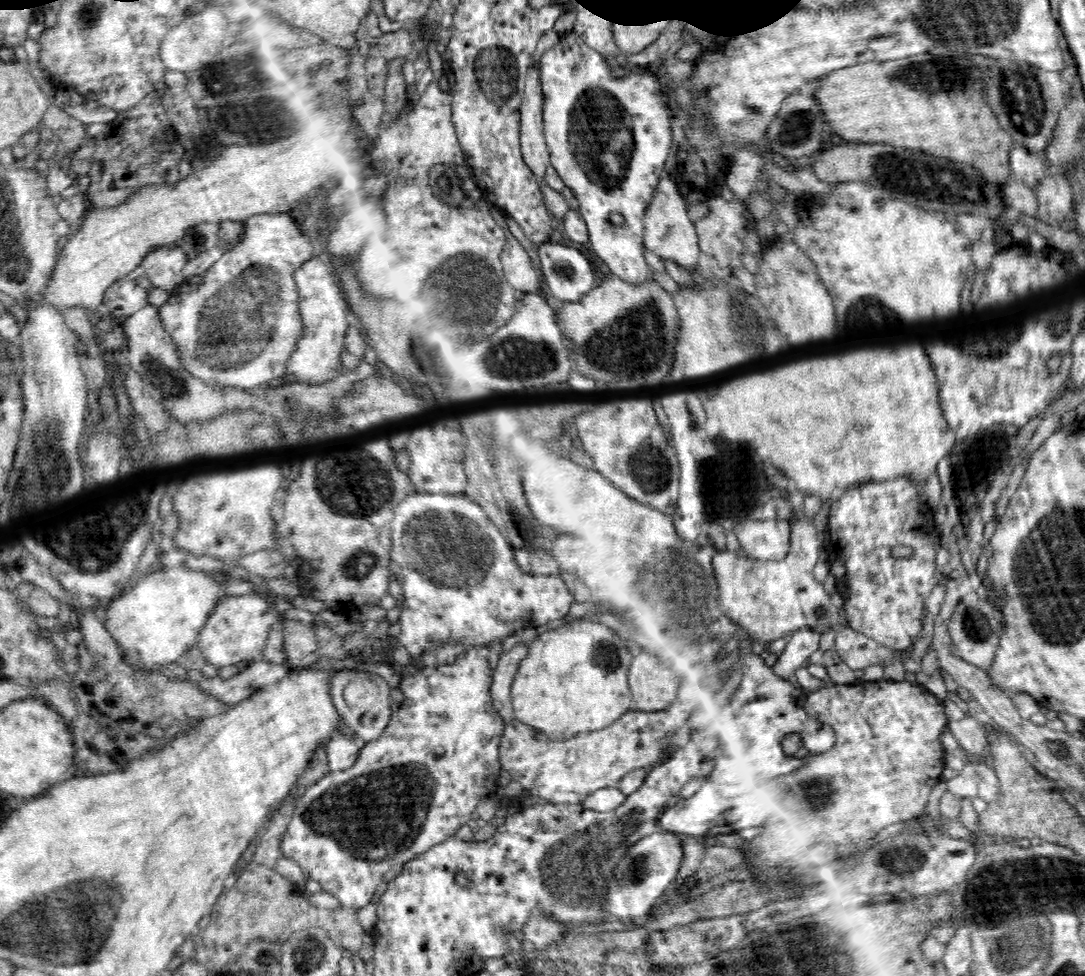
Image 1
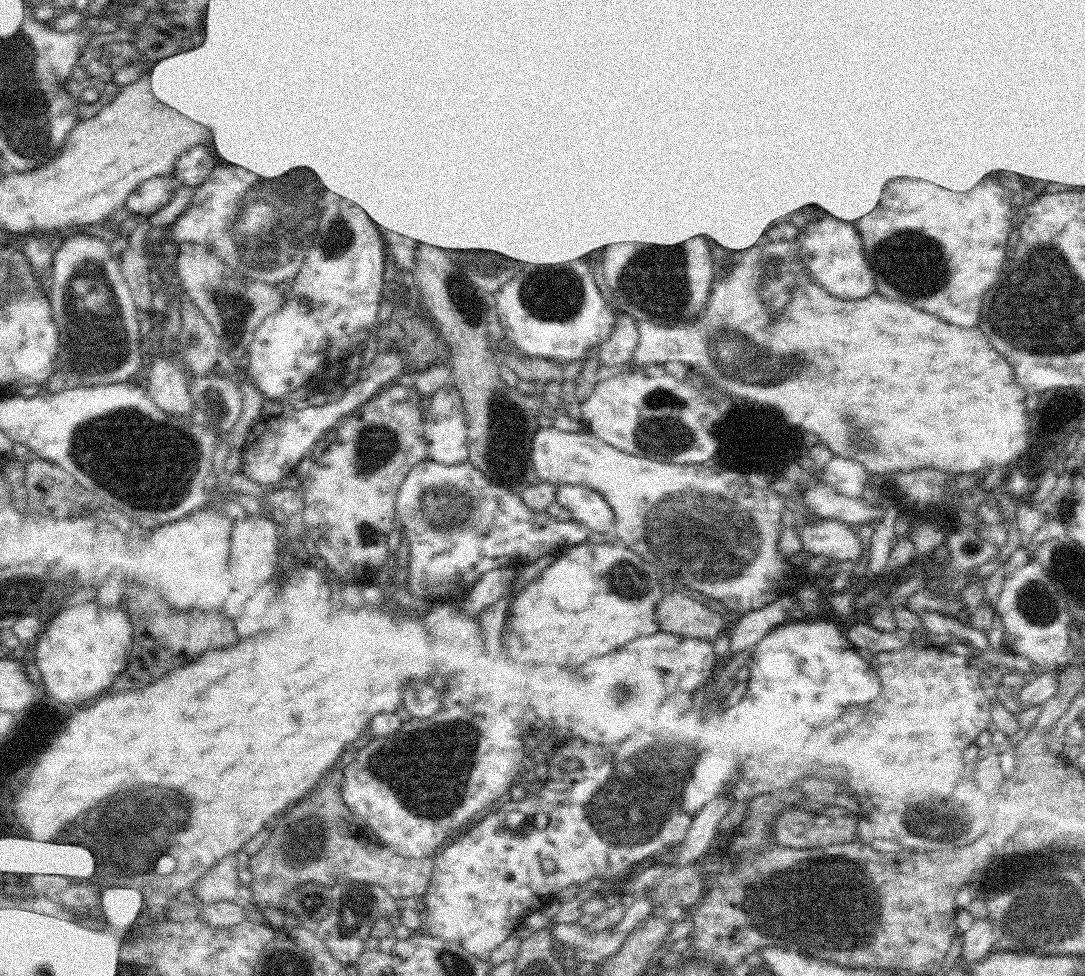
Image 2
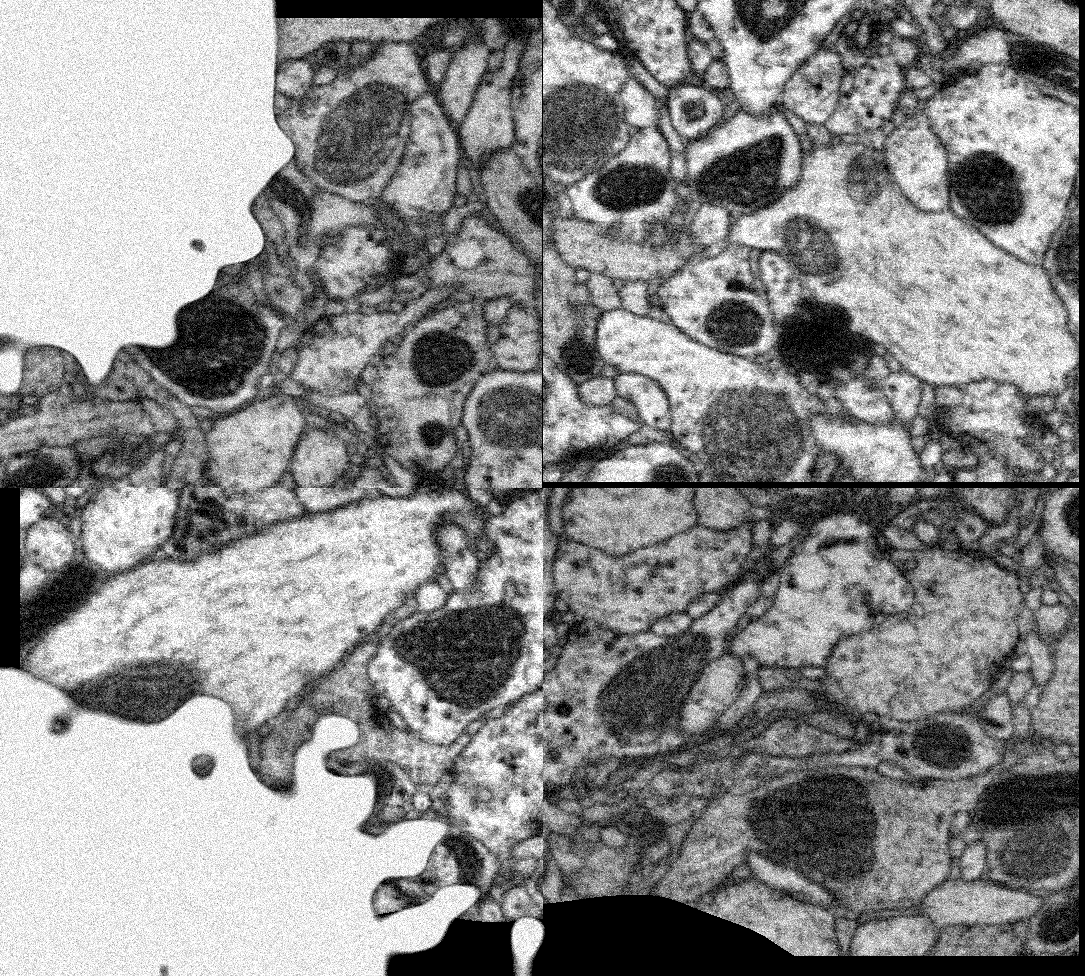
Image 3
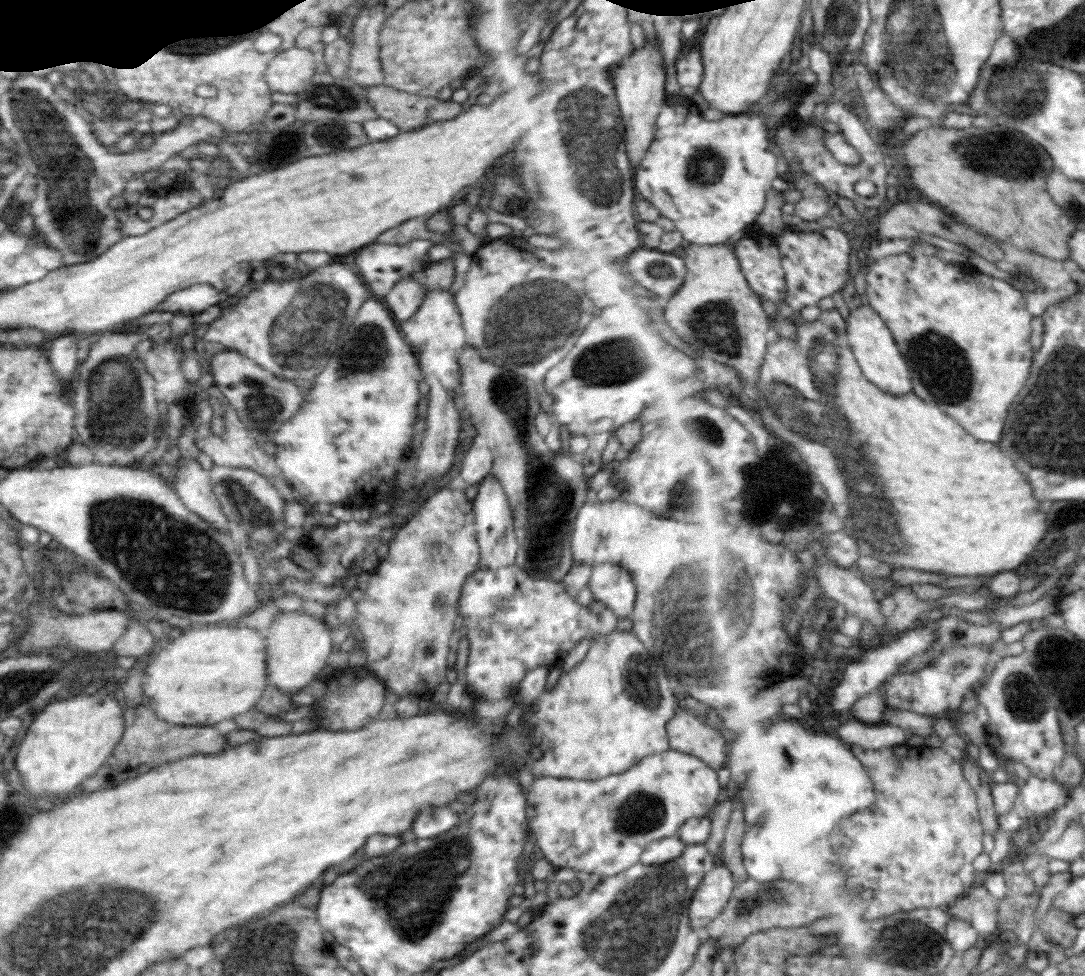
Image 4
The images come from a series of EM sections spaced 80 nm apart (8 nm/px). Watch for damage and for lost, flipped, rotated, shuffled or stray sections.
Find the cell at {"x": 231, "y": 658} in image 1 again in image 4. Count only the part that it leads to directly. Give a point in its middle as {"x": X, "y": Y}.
{"x": 299, "y": 646}

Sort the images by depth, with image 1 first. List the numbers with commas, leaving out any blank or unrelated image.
1, 3, 2, 4

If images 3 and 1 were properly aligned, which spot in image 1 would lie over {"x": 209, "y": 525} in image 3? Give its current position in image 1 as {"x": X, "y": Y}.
{"x": 108, "y": 735}

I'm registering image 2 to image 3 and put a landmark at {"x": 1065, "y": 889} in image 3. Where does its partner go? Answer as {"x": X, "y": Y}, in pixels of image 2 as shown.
{"x": 1077, "y": 949}

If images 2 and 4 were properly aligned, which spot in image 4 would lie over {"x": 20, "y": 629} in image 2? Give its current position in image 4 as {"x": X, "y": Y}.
{"x": 6, "y": 728}

